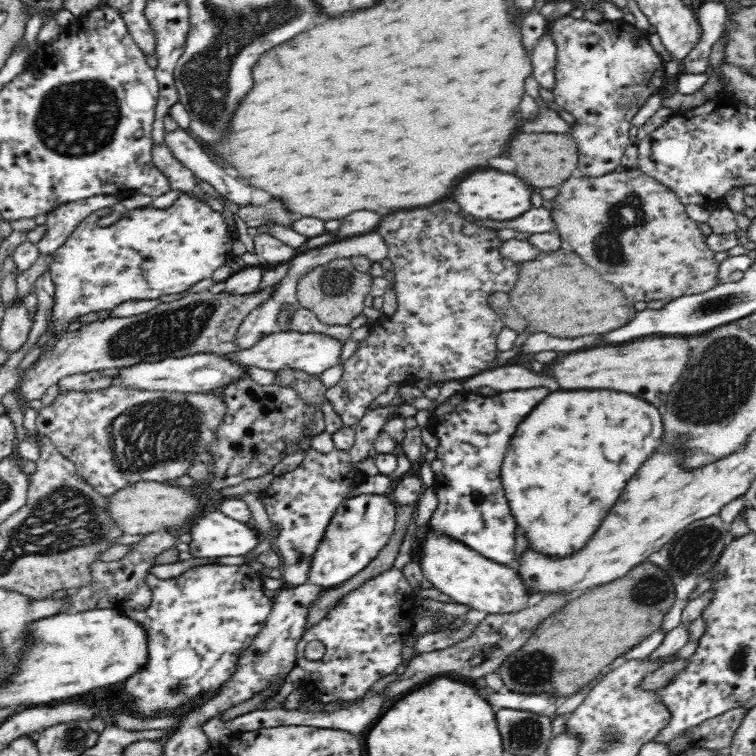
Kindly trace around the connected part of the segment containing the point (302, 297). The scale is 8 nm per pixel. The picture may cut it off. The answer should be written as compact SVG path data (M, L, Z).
M338 257L323 265L318 265L297 283L294 289L295 301L301 308L310 310L323 323L329 326L346 326L364 308L364 297L372 285L371 274L355 269L350 257Z

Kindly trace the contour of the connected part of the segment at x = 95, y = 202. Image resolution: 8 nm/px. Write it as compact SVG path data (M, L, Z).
M98 194L92 198L64 203L49 211L43 224L45 232L35 243L39 254L53 256L61 246L64 246L64 242L70 238L70 234L78 228L80 222L84 222L96 210L108 209L118 201L116 196Z

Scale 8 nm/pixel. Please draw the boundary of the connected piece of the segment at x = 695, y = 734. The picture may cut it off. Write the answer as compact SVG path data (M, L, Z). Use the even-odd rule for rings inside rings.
M742 707L728 710L728 712L720 714L720 716L709 718L702 724L686 729L679 735L686 736L689 744L698 748L708 750L728 748L733 740L735 730L743 721L746 711Z

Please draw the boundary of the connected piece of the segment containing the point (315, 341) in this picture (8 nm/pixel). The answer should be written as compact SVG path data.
M280 331L262 336L259 342L246 351L236 351L222 355L224 361L232 364L254 365L262 371L297 370L306 374L320 375L331 366L341 362L343 342L316 332Z

